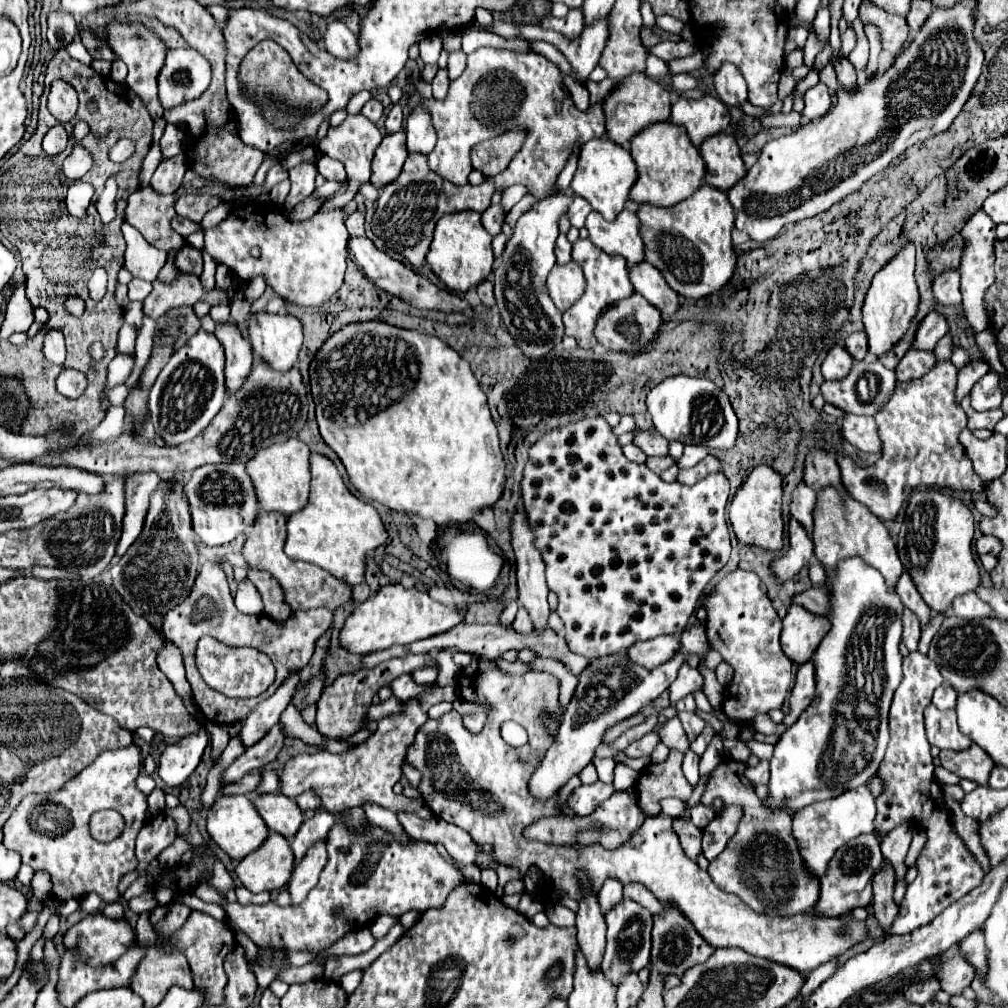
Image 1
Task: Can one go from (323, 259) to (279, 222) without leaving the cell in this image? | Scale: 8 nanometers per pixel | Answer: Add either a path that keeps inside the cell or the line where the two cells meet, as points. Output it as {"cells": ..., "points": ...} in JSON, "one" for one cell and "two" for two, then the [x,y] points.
{"cells":"one","points":[[297,251]]}

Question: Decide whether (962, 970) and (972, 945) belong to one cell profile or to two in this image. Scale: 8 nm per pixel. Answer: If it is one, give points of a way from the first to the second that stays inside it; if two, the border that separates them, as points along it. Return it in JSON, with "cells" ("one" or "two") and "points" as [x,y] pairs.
{"cells":"two","points":[[958,952],[962,956],[964,956],[966,960],[969,961],[969,963],[972,963],[977,968],[977,973],[979,977]]}

